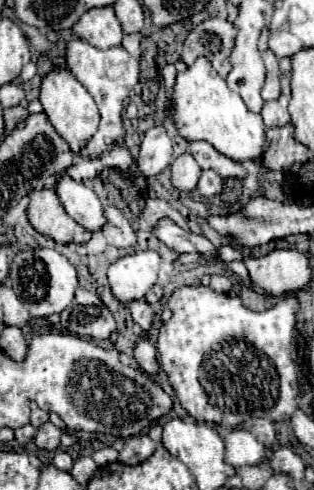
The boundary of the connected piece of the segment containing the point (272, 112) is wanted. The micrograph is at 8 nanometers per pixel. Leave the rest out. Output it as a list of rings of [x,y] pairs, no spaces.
[[[283,57],[279,61],[281,65],[281,97],[277,101],[267,101],[261,109],[261,117],[267,127],[283,127],[289,119],[289,101],[291,101],[291,89],[289,89],[289,73],[291,73],[291,61],[289,57]]]

